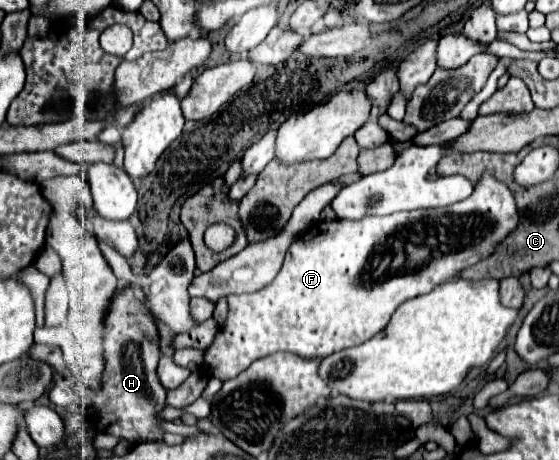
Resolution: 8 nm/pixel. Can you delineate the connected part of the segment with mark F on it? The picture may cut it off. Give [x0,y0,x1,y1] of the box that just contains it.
[203,174,519,382]

